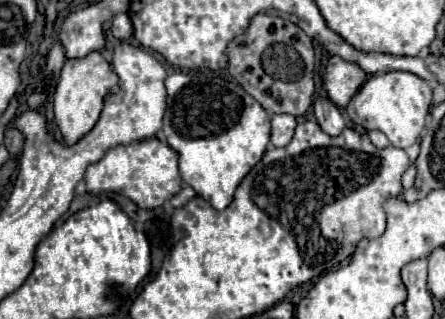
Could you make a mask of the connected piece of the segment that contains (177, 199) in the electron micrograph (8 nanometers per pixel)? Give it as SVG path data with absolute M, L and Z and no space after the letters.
M184 186L170 202L172 202L174 208L182 208L182 206L186 206L192 198L196 198L196 192L194 192L190 186Z

